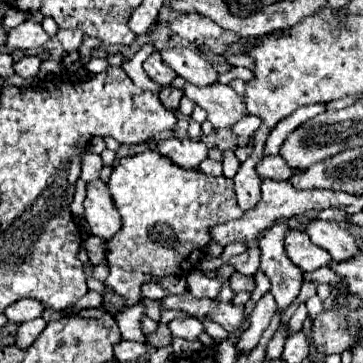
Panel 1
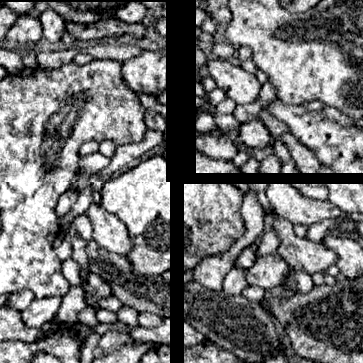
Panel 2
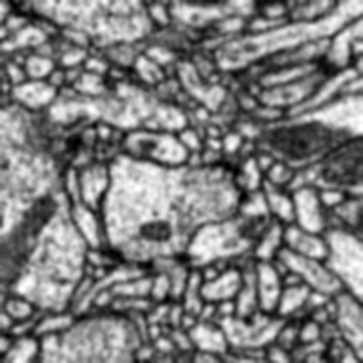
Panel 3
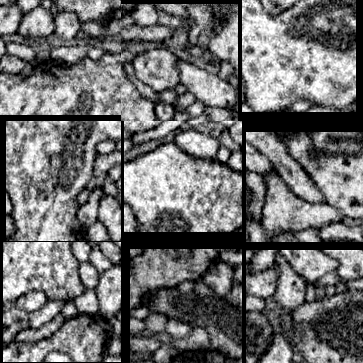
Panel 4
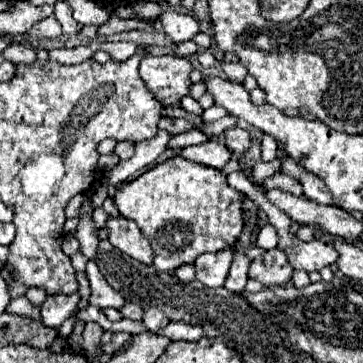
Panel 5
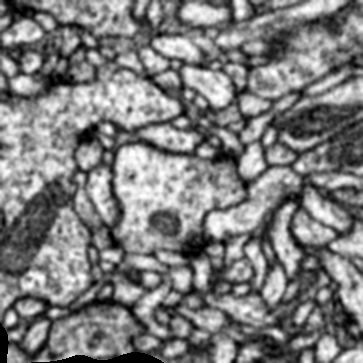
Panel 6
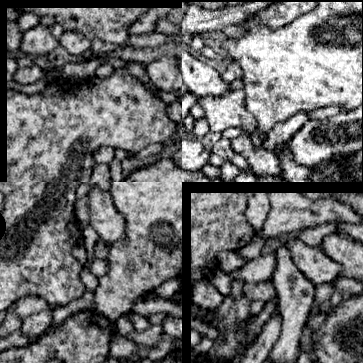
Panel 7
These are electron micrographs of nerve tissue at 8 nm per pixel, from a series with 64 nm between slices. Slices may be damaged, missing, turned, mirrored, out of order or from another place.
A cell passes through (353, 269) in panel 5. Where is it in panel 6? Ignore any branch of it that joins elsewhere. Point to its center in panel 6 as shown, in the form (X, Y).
(324, 210)

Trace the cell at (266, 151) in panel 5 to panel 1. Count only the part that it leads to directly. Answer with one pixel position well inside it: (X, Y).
(279, 201)

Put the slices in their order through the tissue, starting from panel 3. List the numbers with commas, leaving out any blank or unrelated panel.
3, 6, 1, 7, 4, 2, 5

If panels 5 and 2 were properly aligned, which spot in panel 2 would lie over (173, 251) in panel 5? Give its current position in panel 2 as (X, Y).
(161, 251)

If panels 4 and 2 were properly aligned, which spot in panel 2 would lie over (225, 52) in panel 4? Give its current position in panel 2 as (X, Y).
(244, 40)

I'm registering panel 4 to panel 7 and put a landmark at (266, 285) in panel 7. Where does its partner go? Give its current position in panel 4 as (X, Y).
(260, 282)

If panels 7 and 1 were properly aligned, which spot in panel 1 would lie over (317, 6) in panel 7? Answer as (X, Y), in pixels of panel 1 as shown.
(319, 5)

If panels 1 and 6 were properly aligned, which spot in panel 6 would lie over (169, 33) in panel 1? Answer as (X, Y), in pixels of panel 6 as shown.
(166, 22)

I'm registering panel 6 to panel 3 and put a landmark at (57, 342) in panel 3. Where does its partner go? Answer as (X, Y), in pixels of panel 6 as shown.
(68, 335)

